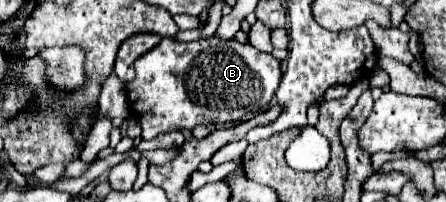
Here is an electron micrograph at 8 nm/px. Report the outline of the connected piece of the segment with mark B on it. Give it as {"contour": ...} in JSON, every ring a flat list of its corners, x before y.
{"contour":[[170,37,162,39,150,53,142,55,136,63,136,79,126,85,130,111,142,123,142,139,154,139,160,133,178,131,178,129,192,129,200,123,240,123,248,117,264,113,276,95,280,83,280,63,252,45,242,45,234,39,222,41,218,37,198,39,192,43,178,43]]}

